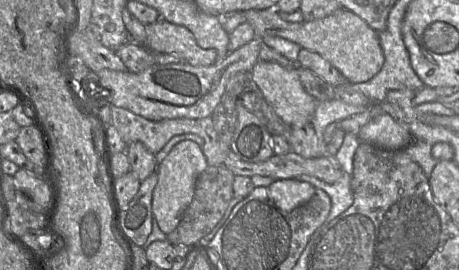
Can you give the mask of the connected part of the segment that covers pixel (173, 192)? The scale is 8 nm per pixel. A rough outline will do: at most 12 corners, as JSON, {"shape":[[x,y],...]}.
{"shape":[[177,143],[158,164],[152,213],[166,236],[207,167],[201,147]]}

